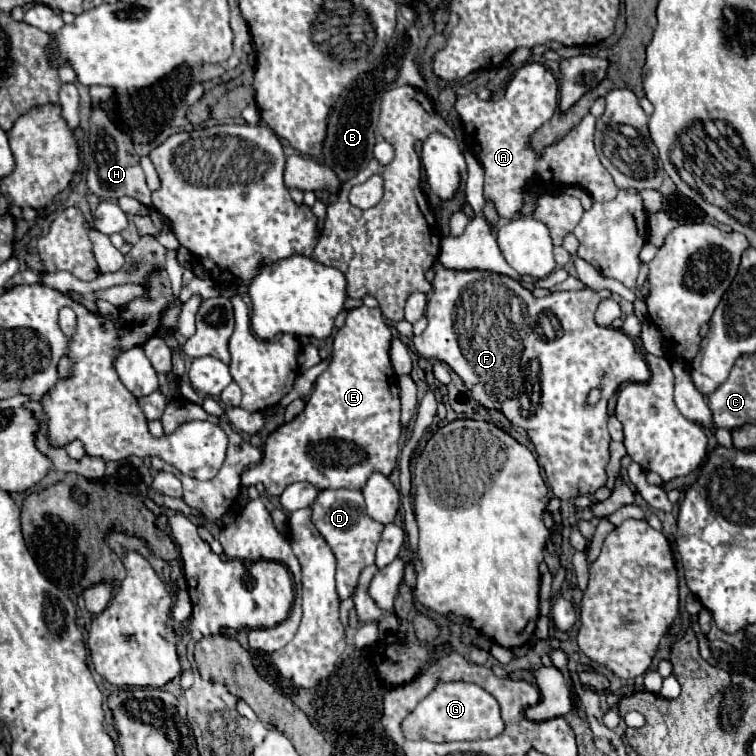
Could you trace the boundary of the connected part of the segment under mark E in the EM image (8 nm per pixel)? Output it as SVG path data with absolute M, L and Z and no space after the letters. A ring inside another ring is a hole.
M365 305L351 309L347 313L345 325L335 335L333 359L329 367L317 377L305 409L293 421L283 423L267 437L263 459L243 473L243 485L249 487L263 483L269 495L281 495L287 485L297 481L313 483L319 491L341 487L361 489L371 473L381 471L383 475L389 475L397 461L401 437L399 387L397 375L389 361L389 343L391 331L383 321L381 309L369 309Z

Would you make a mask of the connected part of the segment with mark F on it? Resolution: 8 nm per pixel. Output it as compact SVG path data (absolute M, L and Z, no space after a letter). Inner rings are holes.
M435 261L433 267L433 291L425 311L429 323L419 337L413 337L419 355L447 363L483 407L503 411L511 423L521 425L529 433L547 481L559 499L571 499L577 493L593 495L607 481L605 465L609 461L611 441L607 431L607 401L621 383L643 383L651 377L631 337L621 329L595 323L595 309L603 297L611 297L611 291L583 287L579 291L555 291L535 299L529 289L507 275L479 269L445 269L441 261ZM593 387L601 387L603 393L597 405L587 405L587 395Z

